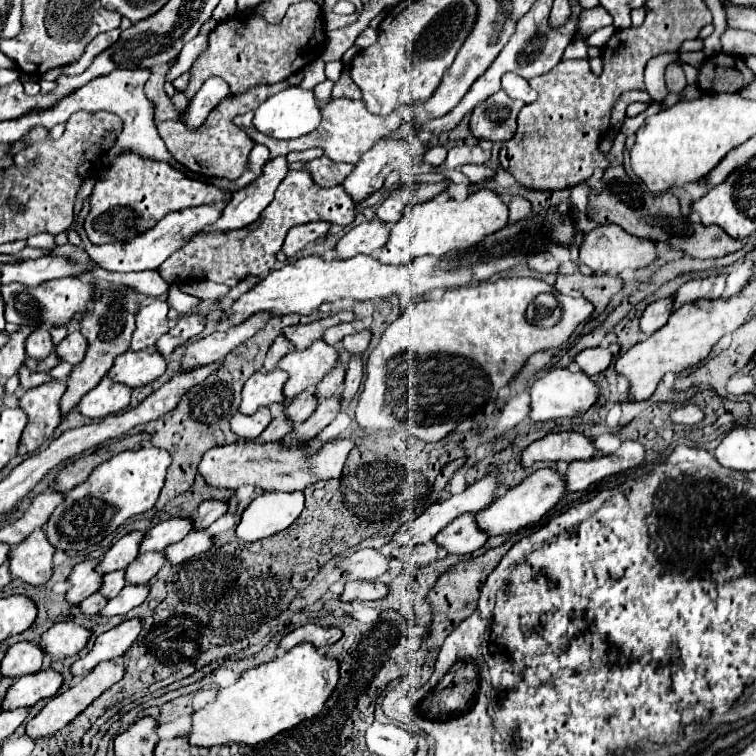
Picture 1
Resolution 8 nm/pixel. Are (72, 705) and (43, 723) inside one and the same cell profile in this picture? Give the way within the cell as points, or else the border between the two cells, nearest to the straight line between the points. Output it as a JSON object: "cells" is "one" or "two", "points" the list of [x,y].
{"cells":"one","points":[[57,713]]}

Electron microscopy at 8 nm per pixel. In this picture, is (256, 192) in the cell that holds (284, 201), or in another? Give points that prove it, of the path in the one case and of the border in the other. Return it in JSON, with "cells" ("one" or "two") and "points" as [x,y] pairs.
{"cells":"two","points":[[198,234],[231,232],[248,227],[251,223],[257,221],[261,213],[274,199],[275,191],[281,184],[281,181],[287,176],[288,171]]}

